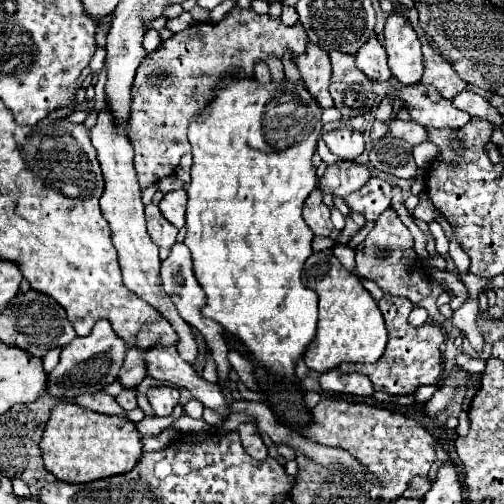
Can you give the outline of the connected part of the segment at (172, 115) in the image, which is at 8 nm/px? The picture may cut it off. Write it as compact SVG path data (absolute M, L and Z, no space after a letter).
M234 8L234 14L228 14L218 24L198 22L162 42L142 60L132 86L128 138L136 150L134 166L140 186L152 186L174 174L180 158L190 152L186 138L188 122L210 102L214 84L224 72L238 68L244 76L252 76L254 64L264 62L268 54L282 58L284 48L290 48L294 58L298 58L306 50L306 44L308 36L302 24L284 26L280 18L260 16L252 8Z

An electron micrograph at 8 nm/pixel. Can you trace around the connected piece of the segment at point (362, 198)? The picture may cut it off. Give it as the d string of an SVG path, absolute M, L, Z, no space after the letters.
M370 178L360 190L344 198L346 206L352 212L360 212L370 222L378 220L378 216L390 206L390 200L392 200L392 188L382 178Z

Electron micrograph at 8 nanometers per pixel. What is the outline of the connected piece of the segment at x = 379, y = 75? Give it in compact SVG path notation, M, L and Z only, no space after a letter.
M372 36L356 54L356 66L370 78L370 80L390 80L390 68L386 64L386 50Z

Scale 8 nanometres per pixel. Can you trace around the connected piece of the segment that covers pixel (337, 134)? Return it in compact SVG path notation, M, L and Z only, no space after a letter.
M342 126L338 130L332 130L328 134L322 136L322 140L326 142L326 146L336 152L340 158L348 158L348 160L356 160L362 152L364 152L364 138L362 132L350 128L350 126Z

